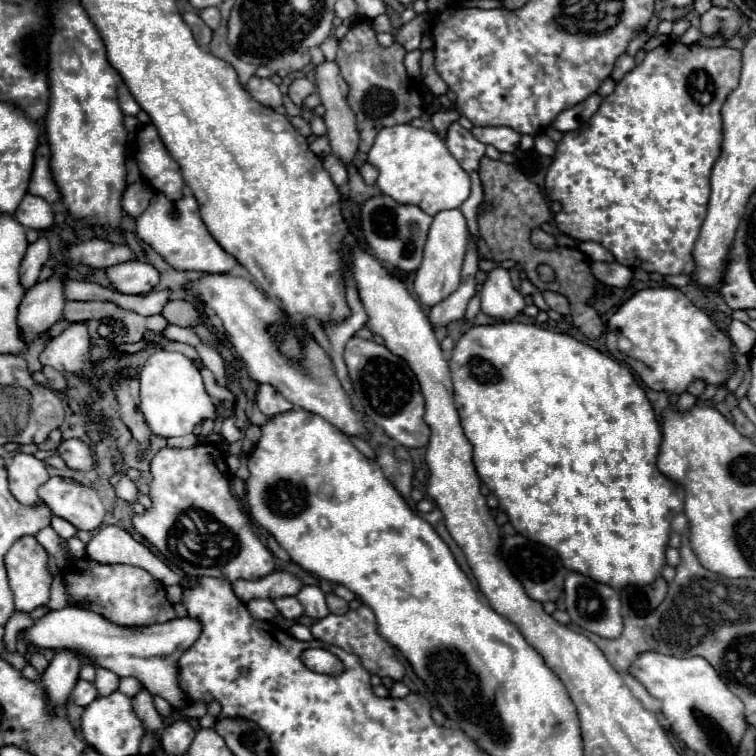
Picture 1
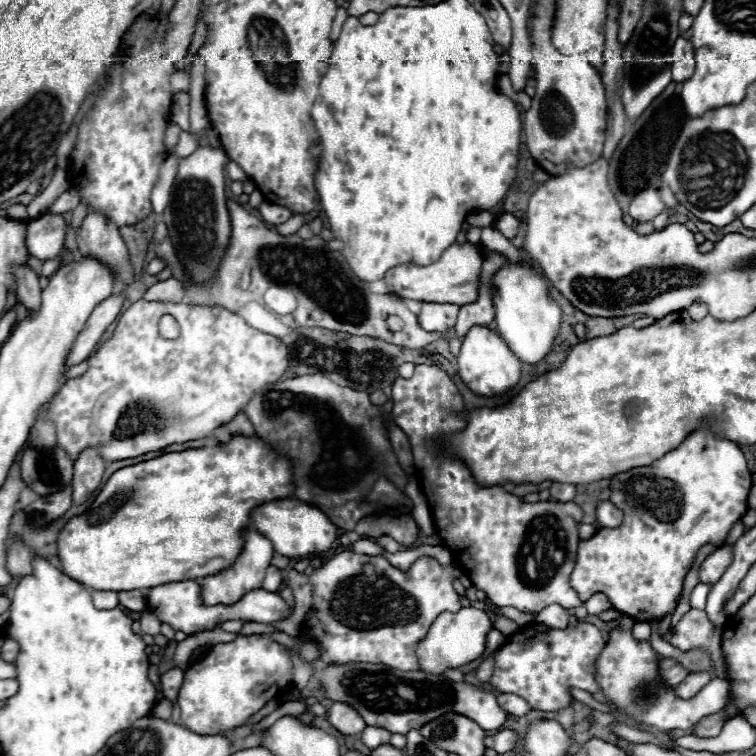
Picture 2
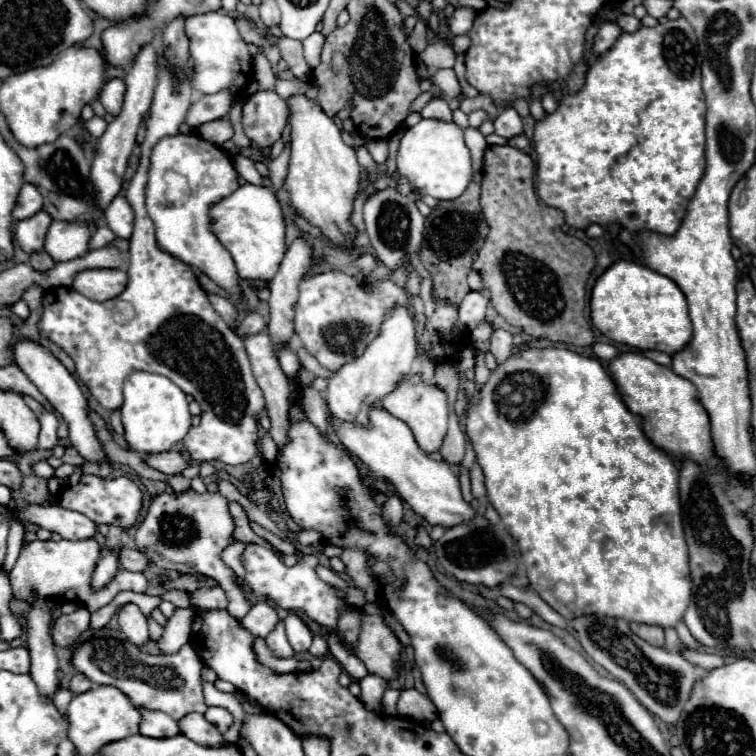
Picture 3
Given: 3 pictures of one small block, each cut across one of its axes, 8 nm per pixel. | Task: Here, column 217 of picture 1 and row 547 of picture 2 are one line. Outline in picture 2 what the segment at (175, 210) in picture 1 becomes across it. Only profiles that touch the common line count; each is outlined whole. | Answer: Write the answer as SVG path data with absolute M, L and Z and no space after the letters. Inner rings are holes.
M246 528L242 532L242 536L244 536L244 548L240 550L240 556L234 560L234 564L230 568L226 568L226 570L214 574L214 576L204 576L204 578L198 580L200 586L202 586L202 600L204 600L204 604L208 604L208 606L214 606L214 604L234 604L248 590L260 588L264 572L270 566L270 560L272 560L272 554L274 554L272 542L268 538L264 538L260 532L256 532L254 528Z

